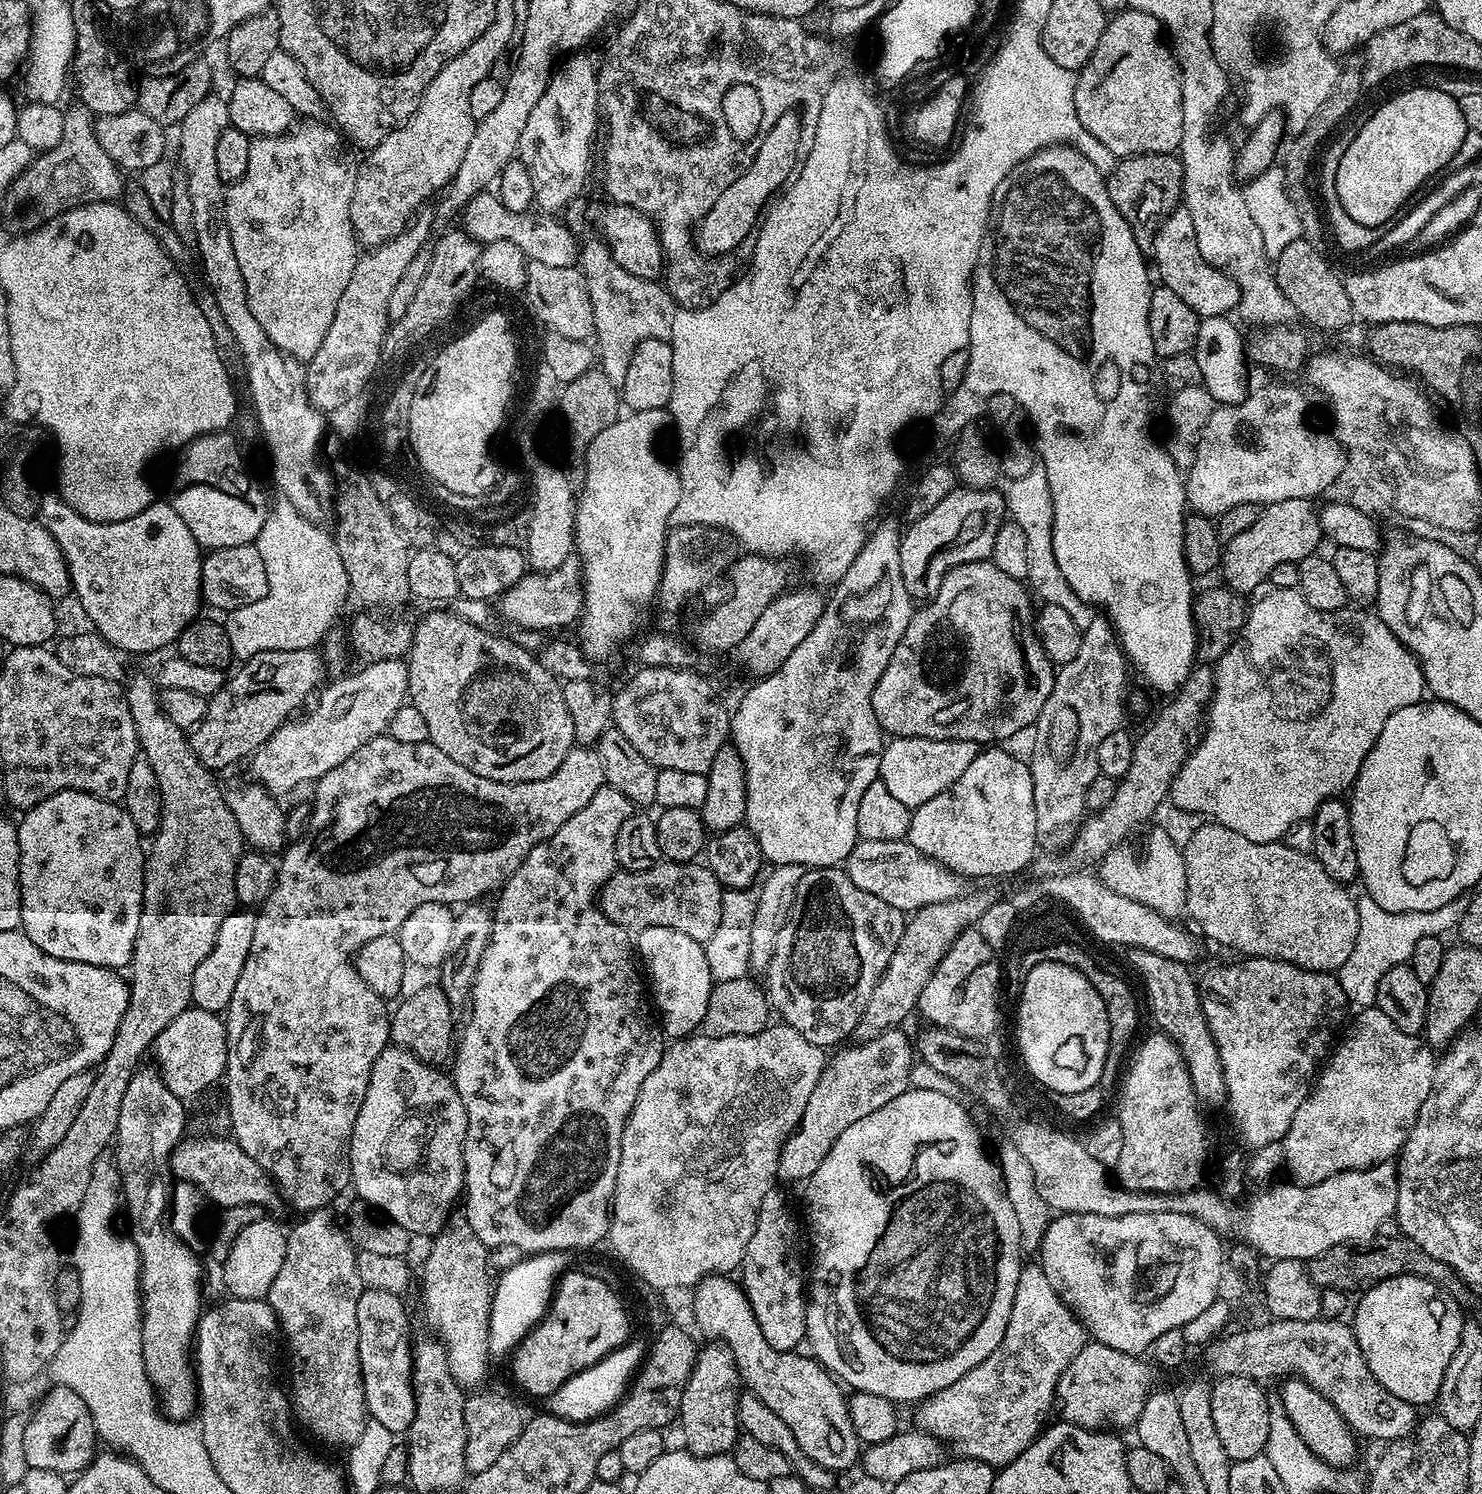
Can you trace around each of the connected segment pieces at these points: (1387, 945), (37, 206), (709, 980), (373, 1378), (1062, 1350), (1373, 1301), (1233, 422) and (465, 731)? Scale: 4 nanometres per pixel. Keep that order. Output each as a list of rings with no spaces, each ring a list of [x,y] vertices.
[[[1364,894],[1356,900],[1356,909],[1358,942],[1354,942],[1354,950],[1350,950],[1350,958],[1346,958],[1340,968],[1338,979],[1349,1005],[1357,1009],[1375,1005],[1378,982],[1382,982],[1382,974],[1386,974],[1386,970],[1394,970],[1394,966],[1409,963],[1414,954],[1414,946],[1418,946],[1422,938],[1443,937],[1444,932],[1453,931],[1457,927],[1456,908],[1445,906],[1438,906],[1438,910],[1429,912],[1391,912],[1382,910],[1382,906],[1374,902],[1374,898]]]
[[[79,100],[73,101],[64,112],[62,142],[58,142],[54,150],[39,153],[10,185],[2,201],[4,224],[12,234],[23,234],[71,208],[103,200],[119,201],[122,196],[120,176],[121,169],[116,167],[110,154],[98,146],[94,114]]]
[[[650,926],[635,933],[634,948],[646,973],[650,996],[658,1013],[658,1023],[665,1037],[673,1041],[693,1035],[706,1018],[706,1006],[710,1006],[714,983],[710,962],[706,962],[704,944],[678,930],[670,930],[666,926]]]
[[[365,1287],[358,1298],[358,1358],[369,1417],[393,1434],[407,1433],[414,1422],[416,1395],[412,1385],[412,1320],[399,1295]]]
[[[1025,1263],[1020,1270],[1018,1290],[1014,1298],[1014,1306],[1010,1310],[1010,1322],[1006,1326],[1006,1334],[1002,1334],[1002,1342],[998,1342],[998,1350],[986,1358],[986,1362],[978,1362],[974,1370],[962,1374],[954,1386],[946,1386],[946,1390],[938,1390],[928,1399],[919,1401],[919,1431],[928,1432],[945,1445],[956,1447],[955,1455],[969,1460],[981,1460],[993,1466],[1008,1464],[1022,1450],[1029,1448],[1036,1437],[1044,1431],[1049,1423],[1048,1415],[1052,1407],[1057,1407],[1056,1387],[1060,1376],[1074,1362],[1074,1354],[1082,1350],[1086,1342],[1086,1329],[1080,1320],[1058,1298],[1054,1286],[1046,1279],[1039,1263]]]
[[[1417,1276],[1386,1278],[1373,1288],[1363,1289],[1361,1296],[1364,1297],[1354,1304],[1354,1331],[1362,1358],[1366,1358],[1366,1366],[1370,1366],[1370,1374],[1374,1374],[1374,1378],[1378,1378],[1378,1382],[1382,1382],[1390,1394],[1402,1398],[1402,1402],[1413,1406],[1431,1405],[1440,1393],[1442,1374],[1446,1374],[1446,1366],[1450,1366],[1450,1358],[1454,1358],[1454,1350],[1458,1350],[1458,1342],[1462,1338],[1466,1316],[1460,1309],[1463,1308],[1461,1301],[1434,1282]]]
[[[1268,384],[1249,391],[1242,402],[1213,407],[1200,437],[1196,461],[1186,470],[1184,494],[1193,513],[1218,518],[1230,506],[1259,504],[1267,506],[1290,498],[1312,500],[1320,496],[1340,475],[1346,472],[1346,449],[1331,431],[1311,428],[1304,421],[1304,400],[1296,388],[1284,384]]]
[[[474,625],[473,628],[464,630],[452,630],[444,632],[440,636],[428,638],[428,640],[412,640],[412,645],[408,651],[408,695],[409,701],[416,710],[421,711],[422,718],[425,719],[428,740],[442,752],[446,758],[454,758],[458,766],[466,766],[474,774],[482,778],[490,778],[494,782],[506,782],[507,784],[517,784],[518,782],[538,782],[542,778],[550,778],[558,766],[562,766],[562,760],[566,754],[576,744],[574,732],[574,718],[567,709],[566,701],[563,698],[564,685],[555,675],[552,676],[535,660],[536,656],[531,651],[521,648],[515,639],[506,640],[502,636],[488,632],[489,629],[481,625]]]

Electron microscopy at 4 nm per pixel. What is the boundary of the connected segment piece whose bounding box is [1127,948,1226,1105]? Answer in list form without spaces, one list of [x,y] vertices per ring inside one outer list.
[[[1133,948],[1127,953],[1128,960],[1136,967],[1140,980],[1144,983],[1144,992],[1148,995],[1148,1008],[1156,1019],[1157,1029],[1162,1030],[1163,1035],[1169,1036],[1178,1046],[1182,1058],[1188,1067],[1192,1089],[1196,1092],[1197,1101],[1205,1105],[1216,1104],[1225,1099],[1226,1089],[1224,1087],[1224,1071],[1222,1070],[1222,1058],[1218,1054],[1218,1046],[1210,1034],[1210,1028],[1204,1018],[1204,1011],[1200,1005],[1200,990],[1197,977],[1192,977],[1193,969],[1186,964],[1179,964],[1170,958],[1162,958],[1162,954],[1154,954],[1150,950]]]

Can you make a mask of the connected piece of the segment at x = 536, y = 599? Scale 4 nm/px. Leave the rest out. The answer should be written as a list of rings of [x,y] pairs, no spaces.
[[[568,556],[558,570],[537,573],[526,572],[522,579],[499,597],[500,612],[517,629],[534,630],[538,633],[556,630],[579,621],[584,607],[583,568],[580,557]]]

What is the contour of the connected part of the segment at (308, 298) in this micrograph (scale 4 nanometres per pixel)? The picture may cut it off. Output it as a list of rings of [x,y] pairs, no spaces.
[[[300,122],[285,135],[255,137],[246,174],[227,185],[224,198],[250,312],[276,348],[301,362],[314,358],[322,345],[358,259],[358,237],[350,218],[358,164],[344,149],[345,137],[335,127],[320,123],[324,122]]]

